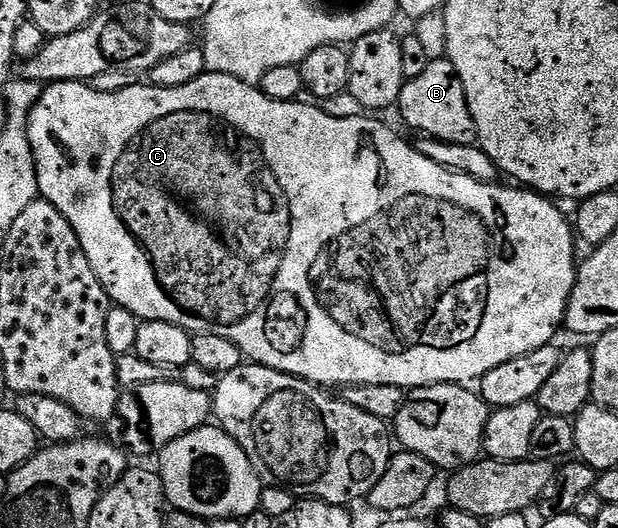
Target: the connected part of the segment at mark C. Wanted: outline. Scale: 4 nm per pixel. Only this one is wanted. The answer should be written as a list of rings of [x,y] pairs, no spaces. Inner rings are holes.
[[[205,73],[205,74],[203,74],[203,75],[199,75],[199,77],[198,77],[198,78],[197,78],[197,79],[195,79],[195,80],[194,80],[194,81],[190,81],[190,85],[178,85],[178,86],[177,86],[177,87],[154,87],[154,86],[151,86],[151,85],[145,85],[145,87],[143,87],[143,85],[142,85],[142,84],[140,84],[140,81],[136,81],[136,82],[133,82],[133,84],[132,84],[132,86],[131,86],[131,87],[126,87],[126,88],[123,88],[123,89],[121,89],[121,91],[116,91],[116,92],[100,92],[100,91],[97,91],[97,90],[96,90],[96,88],[94,88],[94,87],[93,87],[93,86],[92,86],[92,85],[89,85],[89,84],[88,84],[88,83],[87,83],[87,82],[84,82],[84,81],[77,81],[77,82],[75,82],[75,83],[52,83],[52,84],[49,84],[49,85],[48,85],[48,86],[45,86],[45,87],[44,87],[44,88],[43,88],[43,92],[42,92],[42,95],[41,95],[41,97],[40,97],[40,100],[38,100],[38,101],[37,101],[37,103],[36,103],[36,104],[35,104],[35,105],[34,105],[34,106],[33,106],[33,109],[32,109],[32,112],[31,112],[31,113],[30,113],[30,115],[29,115],[29,127],[28,127],[28,139],[29,139],[29,143],[30,143],[30,145],[31,145],[31,146],[32,146],[32,151],[33,151],[33,156],[34,156],[34,157],[35,157],[35,159],[36,159],[36,169],[37,169],[37,183],[38,183],[38,186],[39,186],[39,194],[40,194],[40,195],[41,195],[41,196],[43,196],[43,198],[45,198],[45,199],[48,199],[48,200],[49,200],[49,201],[50,201],[50,202],[51,202],[51,203],[53,203],[53,204],[54,204],[54,206],[55,206],[55,207],[57,207],[57,208],[58,208],[58,209],[59,209],[59,211],[60,211],[60,212],[61,212],[61,213],[63,213],[63,215],[65,215],[65,216],[66,216],[66,218],[68,218],[68,220],[69,220],[69,221],[70,221],[70,225],[71,225],[71,226],[72,226],[72,228],[73,228],[73,229],[74,229],[74,233],[78,233],[78,241],[79,241],[79,242],[80,242],[80,244],[81,244],[81,245],[82,245],[82,249],[83,249],[83,250],[84,250],[84,252],[85,252],[85,253],[86,253],[86,257],[87,257],[87,258],[88,258],[88,260],[89,260],[89,261],[90,261],[90,265],[91,265],[91,266],[92,266],[92,268],[93,268],[93,269],[94,269],[94,273],[95,273],[95,274],[96,274],[96,276],[97,276],[97,277],[98,277],[98,281],[102,281],[102,285],[103,285],[103,286],[104,286],[104,288],[105,288],[105,289],[106,289],[106,293],[107,293],[107,294],[108,294],[108,297],[109,297],[109,300],[111,300],[111,302],[112,302],[112,303],[113,303],[113,304],[115,304],[115,306],[118,306],[118,307],[125,307],[125,308],[126,308],[126,309],[130,309],[130,313],[134,313],[134,314],[135,314],[135,315],[136,315],[136,317],[137,317],[137,319],[139,319],[139,320],[141,320],[141,321],[143,321],[143,320],[146,320],[146,319],[157,319],[157,320],[158,320],[158,321],[170,321],[170,322],[171,322],[171,323],[173,323],[173,324],[174,324],[174,325],[178,325],[178,326],[179,326],[179,327],[183,327],[183,328],[184,328],[184,330],[185,330],[185,331],[187,331],[187,332],[189,332],[189,333],[195,333],[195,332],[197,332],[197,331],[201,331],[201,332],[202,332],[202,333],[218,333],[218,335],[219,335],[219,336],[220,336],[220,337],[226,337],[226,339],[227,339],[227,340],[228,340],[228,341],[234,341],[234,345],[238,345],[238,349],[239,349],[239,350],[240,350],[240,351],[241,351],[241,353],[243,353],[243,354],[244,354],[244,357],[245,357],[245,360],[248,360],[248,361],[251,361],[251,362],[253,362],[253,363],[257,363],[257,364],[260,364],[260,365],[262,365],[262,366],[268,366],[268,367],[269,367],[269,368],[270,368],[270,369],[274,369],[274,370],[278,370],[278,371],[285,371],[285,372],[286,372],[286,374],[288,374],[288,375],[296,375],[296,376],[298,376],[298,377],[299,377],[299,378],[300,378],[300,379],[307,379],[307,380],[308,380],[308,382],[309,382],[309,383],[314,383],[314,384],[317,384],[317,385],[328,385],[328,384],[324,384],[324,383],[340,383],[340,384],[339,384],[339,385],[398,385],[398,386],[399,386],[399,387],[403,387],[403,388],[405,388],[405,389],[415,389],[415,388],[418,388],[418,387],[429,387],[429,386],[430,386],[430,385],[434,385],[434,384],[435,384],[435,383],[459,383],[459,384],[461,384],[461,385],[468,385],[468,384],[471,384],[471,382],[470,382],[470,381],[471,381],[471,379],[472,379],[472,382],[473,382],[473,381],[479,381],[479,379],[480,379],[480,378],[481,378],[481,377],[483,377],[483,376],[484,376],[484,375],[485,375],[485,374],[486,374],[486,373],[488,373],[488,372],[489,372],[489,371],[490,371],[490,369],[496,369],[496,368],[497,368],[497,367],[498,367],[498,365],[502,365],[502,364],[503,364],[503,363],[505,363],[505,362],[506,362],[506,361],[510,361],[510,360],[511,360],[511,359],[513,359],[513,358],[514,358],[514,357],[522,357],[522,356],[523,356],[523,355],[525,355],[525,354],[526,354],[526,353],[530,353],[530,352],[531,352],[531,351],[533,351],[533,350],[534,350],[534,349],[542,349],[542,348],[543,348],[543,347],[546,347],[546,346],[549,346],[549,344],[551,344],[551,343],[552,343],[552,342],[553,342],[553,340],[555,340],[555,339],[552,339],[552,338],[554,338],[554,337],[555,337],[555,335],[556,335],[556,326],[557,326],[557,327],[558,327],[558,328],[559,328],[559,327],[560,327],[560,326],[561,326],[561,324],[563,324],[563,322],[564,322],[564,314],[565,314],[565,313],[566,313],[566,309],[567,309],[567,308],[568,308],[568,298],[569,298],[569,297],[570,297],[570,293],[571,293],[571,292],[572,292],[572,290],[573,290],[573,289],[574,289],[574,281],[575,281],[575,280],[576,280],[576,268],[577,268],[577,266],[578,266],[578,258],[577,258],[577,259],[576,259],[576,243],[577,243],[577,240],[576,240],[576,239],[575,239],[575,238],[574,238],[574,227],[573,227],[573,224],[572,224],[572,223],[571,223],[571,222],[570,222],[570,219],[569,219],[569,216],[568,216],[568,219],[567,219],[567,217],[566,217],[566,216],[564,216],[564,215],[563,215],[563,213],[562,213],[562,212],[560,212],[560,211],[559,211],[559,209],[558,209],[558,208],[556,208],[556,207],[555,207],[555,205],[556,205],[556,206],[557,206],[557,204],[556,204],[556,203],[555,203],[555,202],[553,202],[553,200],[552,200],[552,199],[551,199],[551,198],[549,198],[549,196],[546,196],[546,195],[541,195],[541,194],[540,194],[540,192],[538,192],[538,191],[534,191],[534,190],[531,190],[531,189],[525,189],[525,188],[524,188],[524,187],[523,187],[523,186],[520,186],[520,185],[508,185],[508,186],[512,186],[512,187],[499,187],[499,185],[498,185],[498,184],[499,184],[499,182],[496,182],[496,181],[493,181],[493,182],[484,182],[484,181],[482,181],[482,180],[478,180],[478,179],[475,179],[475,178],[474,178],[474,176],[470,176],[470,175],[466,175],[466,174],[464,174],[464,173],[462,173],[462,172],[460,172],[460,171],[458,171],[458,170],[452,170],[452,169],[451,169],[451,168],[449,168],[449,167],[446,167],[446,166],[444,166],[444,165],[442,165],[442,164],[440,164],[440,163],[435,163],[435,162],[434,162],[434,160],[432,160],[432,159],[429,159],[429,158],[428,158],[428,156],[427,156],[427,154],[425,154],[425,152],[424,152],[424,151],[423,151],[423,150],[421,150],[421,148],[420,148],[420,151],[419,151],[419,149],[418,149],[418,148],[416,148],[416,147],[411,147],[411,145],[410,145],[410,144],[408,144],[408,143],[407,143],[407,141],[406,141],[406,140],[404,140],[404,139],[403,139],[403,137],[402,137],[402,136],[400,136],[400,135],[399,135],[399,133],[398,133],[398,132],[396,132],[396,131],[391,131],[391,129],[390,129],[390,128],[388,128],[388,127],[387,127],[387,125],[386,125],[386,124],[384,124],[384,123],[379,123],[379,121],[378,121],[378,120],[376,120],[376,119],[379,119],[379,118],[376,118],[376,117],[369,117],[369,116],[368,116],[368,115],[367,115],[367,114],[364,114],[364,113],[356,113],[356,114],[360,114],[360,115],[331,115],[331,113],[330,113],[330,112],[328,112],[328,111],[323,111],[323,109],[322,109],[322,108],[320,108],[320,107],[323,107],[323,106],[320,106],[320,105],[313,105],[313,104],[312,104],[312,103],[311,103],[311,102],[308,102],[308,103],[309,103],[309,104],[308,104],[308,103],[304,103],[304,102],[305,102],[305,101],[293,101],[293,102],[290,102],[290,103],[287,103],[287,102],[286,102],[286,101],[274,101],[274,100],[273,100],[273,99],[271,99],[271,98],[270,98],[270,97],[266,97],[266,96],[265,96],[265,95],[263,95],[263,93],[262,93],[262,92],[260,92],[260,88],[259,88],[259,86],[252,86],[252,85],[250,85],[250,84],[246,84],[246,83],[244,83],[244,82],[243,82],[243,81],[242,81],[242,80],[238,80],[238,79],[236,79],[236,78],[235,78],[235,77],[234,77],[234,76],[228,76],[228,75],[221,75],[221,74],[211,74],[211,73]],[[284,203],[285,203],[285,205],[286,205],[286,206],[288,206],[288,240],[286,240],[286,241],[285,241],[285,243],[284,243],[284,252],[282,252],[282,253],[281,253],[281,255],[280,255],[280,259],[279,259],[279,257],[278,257],[278,256],[276,256],[276,255],[272,255],[272,254],[274,254],[274,253],[275,253],[275,251],[276,251],[276,247],[275,247],[275,245],[274,245],[274,244],[272,244],[272,243],[280,243],[280,242],[282,242],[282,241],[283,241],[283,239],[284,239]],[[268,267],[272,267],[272,271],[273,271],[273,275],[272,275],[272,280],[270,280],[270,281],[269,281],[269,283],[268,283]]]

